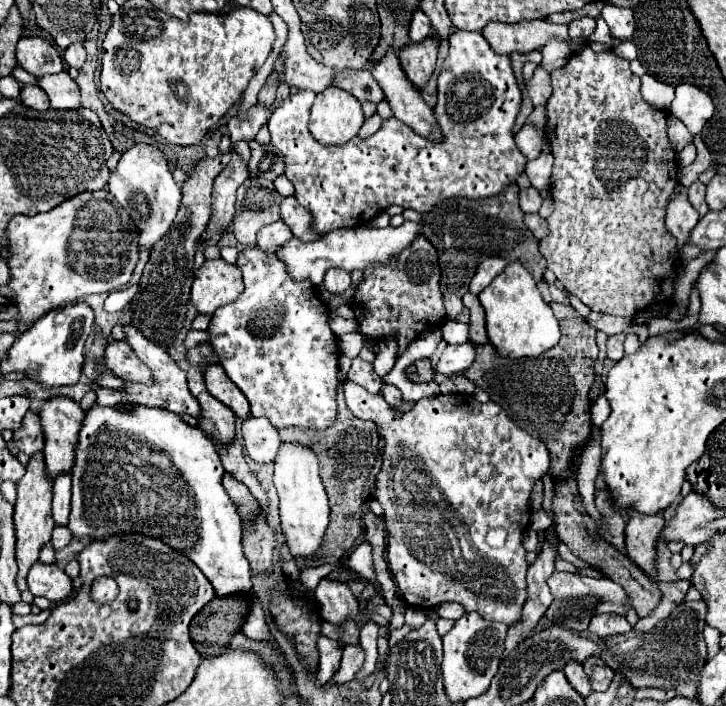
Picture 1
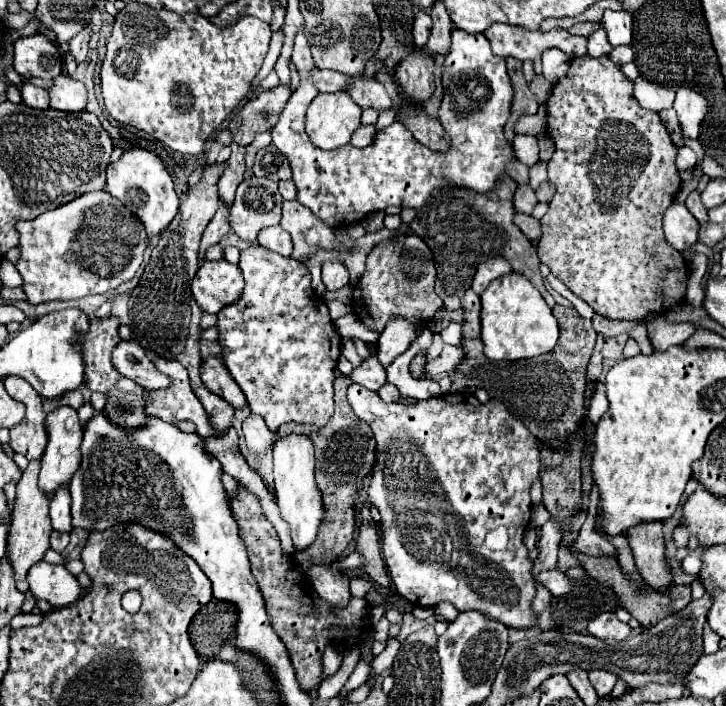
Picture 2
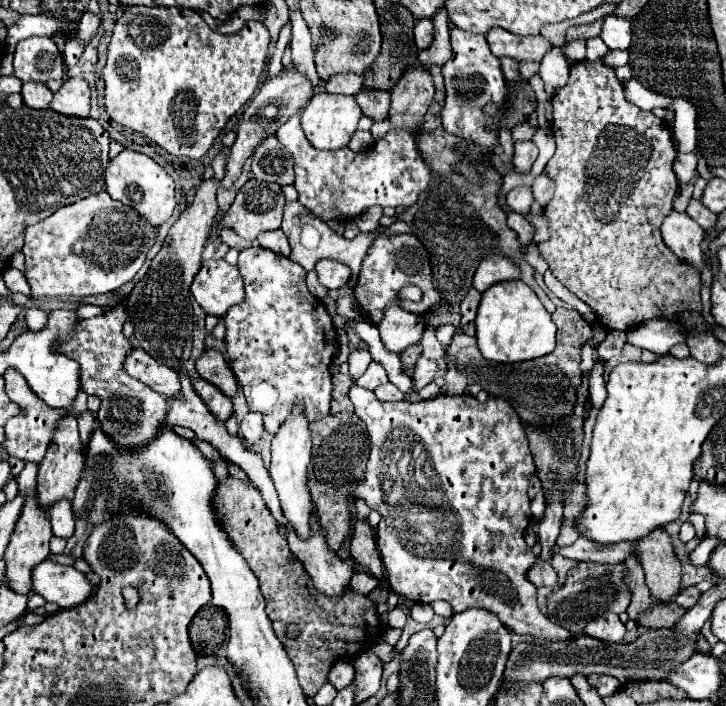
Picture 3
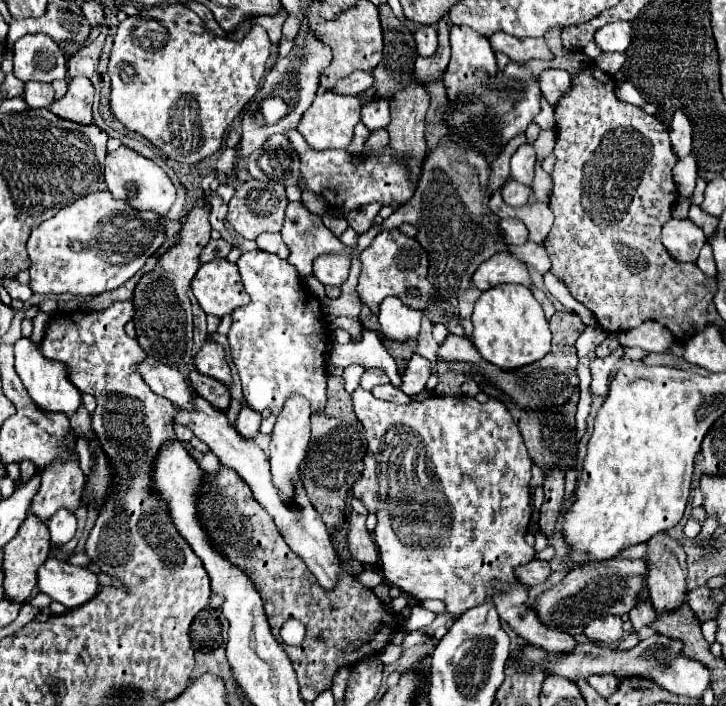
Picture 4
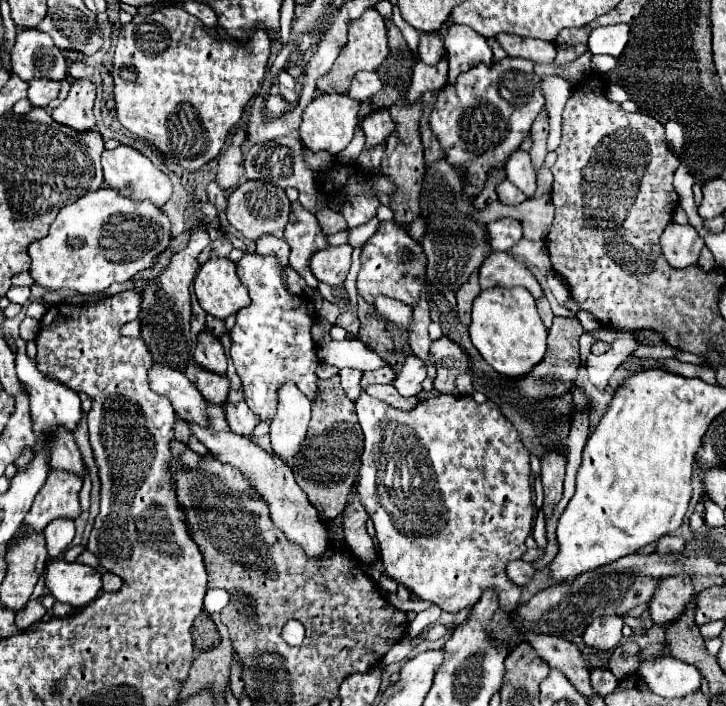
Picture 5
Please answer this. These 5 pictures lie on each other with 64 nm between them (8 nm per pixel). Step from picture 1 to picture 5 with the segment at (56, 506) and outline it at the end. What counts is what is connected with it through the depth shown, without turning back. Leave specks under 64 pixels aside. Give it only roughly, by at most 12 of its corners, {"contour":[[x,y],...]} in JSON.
{"contour":[[54,520],[44,530],[48,556],[58,558],[74,538],[74,522]]}

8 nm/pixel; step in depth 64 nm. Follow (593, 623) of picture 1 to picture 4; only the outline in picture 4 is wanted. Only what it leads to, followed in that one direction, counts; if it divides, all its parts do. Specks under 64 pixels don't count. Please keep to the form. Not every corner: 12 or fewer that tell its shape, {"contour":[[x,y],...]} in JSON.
{"contour":[[618,616],[592,620],[584,630],[586,638],[600,644],[622,640]]}

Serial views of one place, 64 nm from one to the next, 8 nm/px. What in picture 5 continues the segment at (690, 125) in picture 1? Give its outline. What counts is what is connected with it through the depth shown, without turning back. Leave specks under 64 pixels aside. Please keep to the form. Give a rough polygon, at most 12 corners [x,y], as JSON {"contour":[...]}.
{"contour":[[666,122],[668,146],[676,154],[684,148],[684,128]]}

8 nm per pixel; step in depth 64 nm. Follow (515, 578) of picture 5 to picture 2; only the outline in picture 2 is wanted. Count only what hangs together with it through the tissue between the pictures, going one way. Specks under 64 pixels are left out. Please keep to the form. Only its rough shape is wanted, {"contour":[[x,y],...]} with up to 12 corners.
{"contour":[[560,570],[536,574],[536,582],[564,596],[572,590],[572,582]]}

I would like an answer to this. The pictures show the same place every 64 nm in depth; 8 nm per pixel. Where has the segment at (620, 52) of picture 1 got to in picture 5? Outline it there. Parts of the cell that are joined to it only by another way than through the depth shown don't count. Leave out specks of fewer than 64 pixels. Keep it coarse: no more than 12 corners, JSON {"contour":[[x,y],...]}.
{"contour":[[592,56],[594,72],[604,74],[616,66],[612,56]]}

